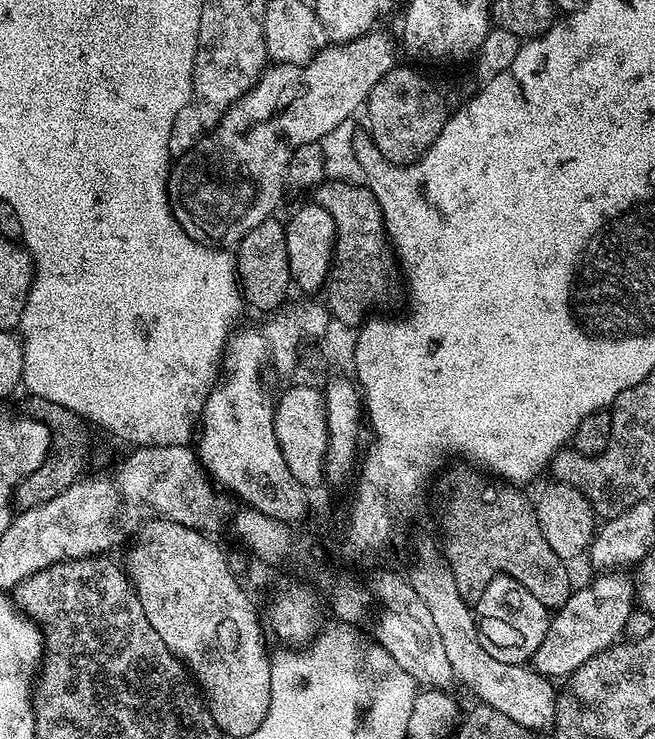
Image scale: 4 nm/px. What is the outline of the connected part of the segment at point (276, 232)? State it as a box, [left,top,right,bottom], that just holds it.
[234,218,293,314]

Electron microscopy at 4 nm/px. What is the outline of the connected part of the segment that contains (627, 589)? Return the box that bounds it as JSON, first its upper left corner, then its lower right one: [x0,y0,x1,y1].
[530,570,636,678]

